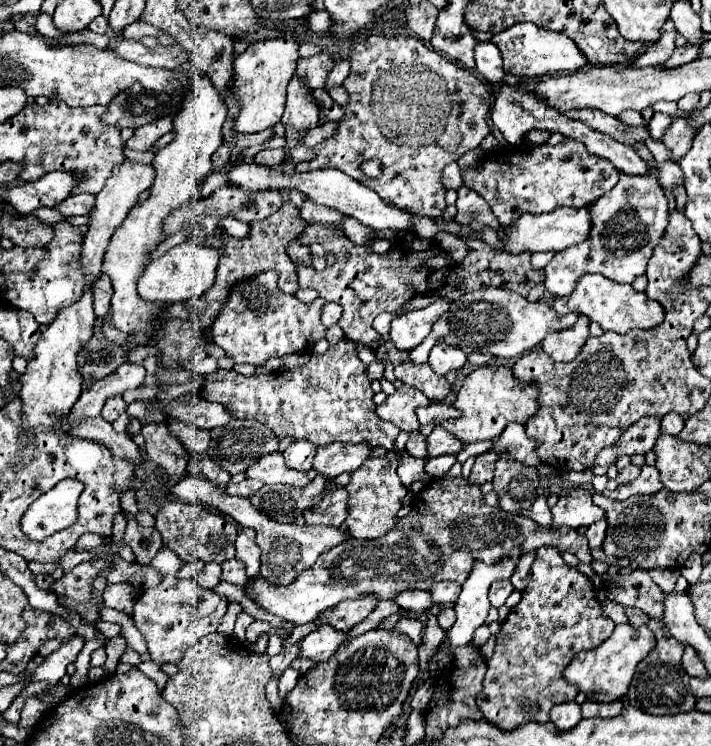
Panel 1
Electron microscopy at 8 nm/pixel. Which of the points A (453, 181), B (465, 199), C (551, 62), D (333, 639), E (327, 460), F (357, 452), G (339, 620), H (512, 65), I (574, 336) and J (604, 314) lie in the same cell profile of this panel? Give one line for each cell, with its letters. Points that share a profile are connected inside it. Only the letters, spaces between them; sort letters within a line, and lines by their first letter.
A
B
C H
D
E F
G
I
J

